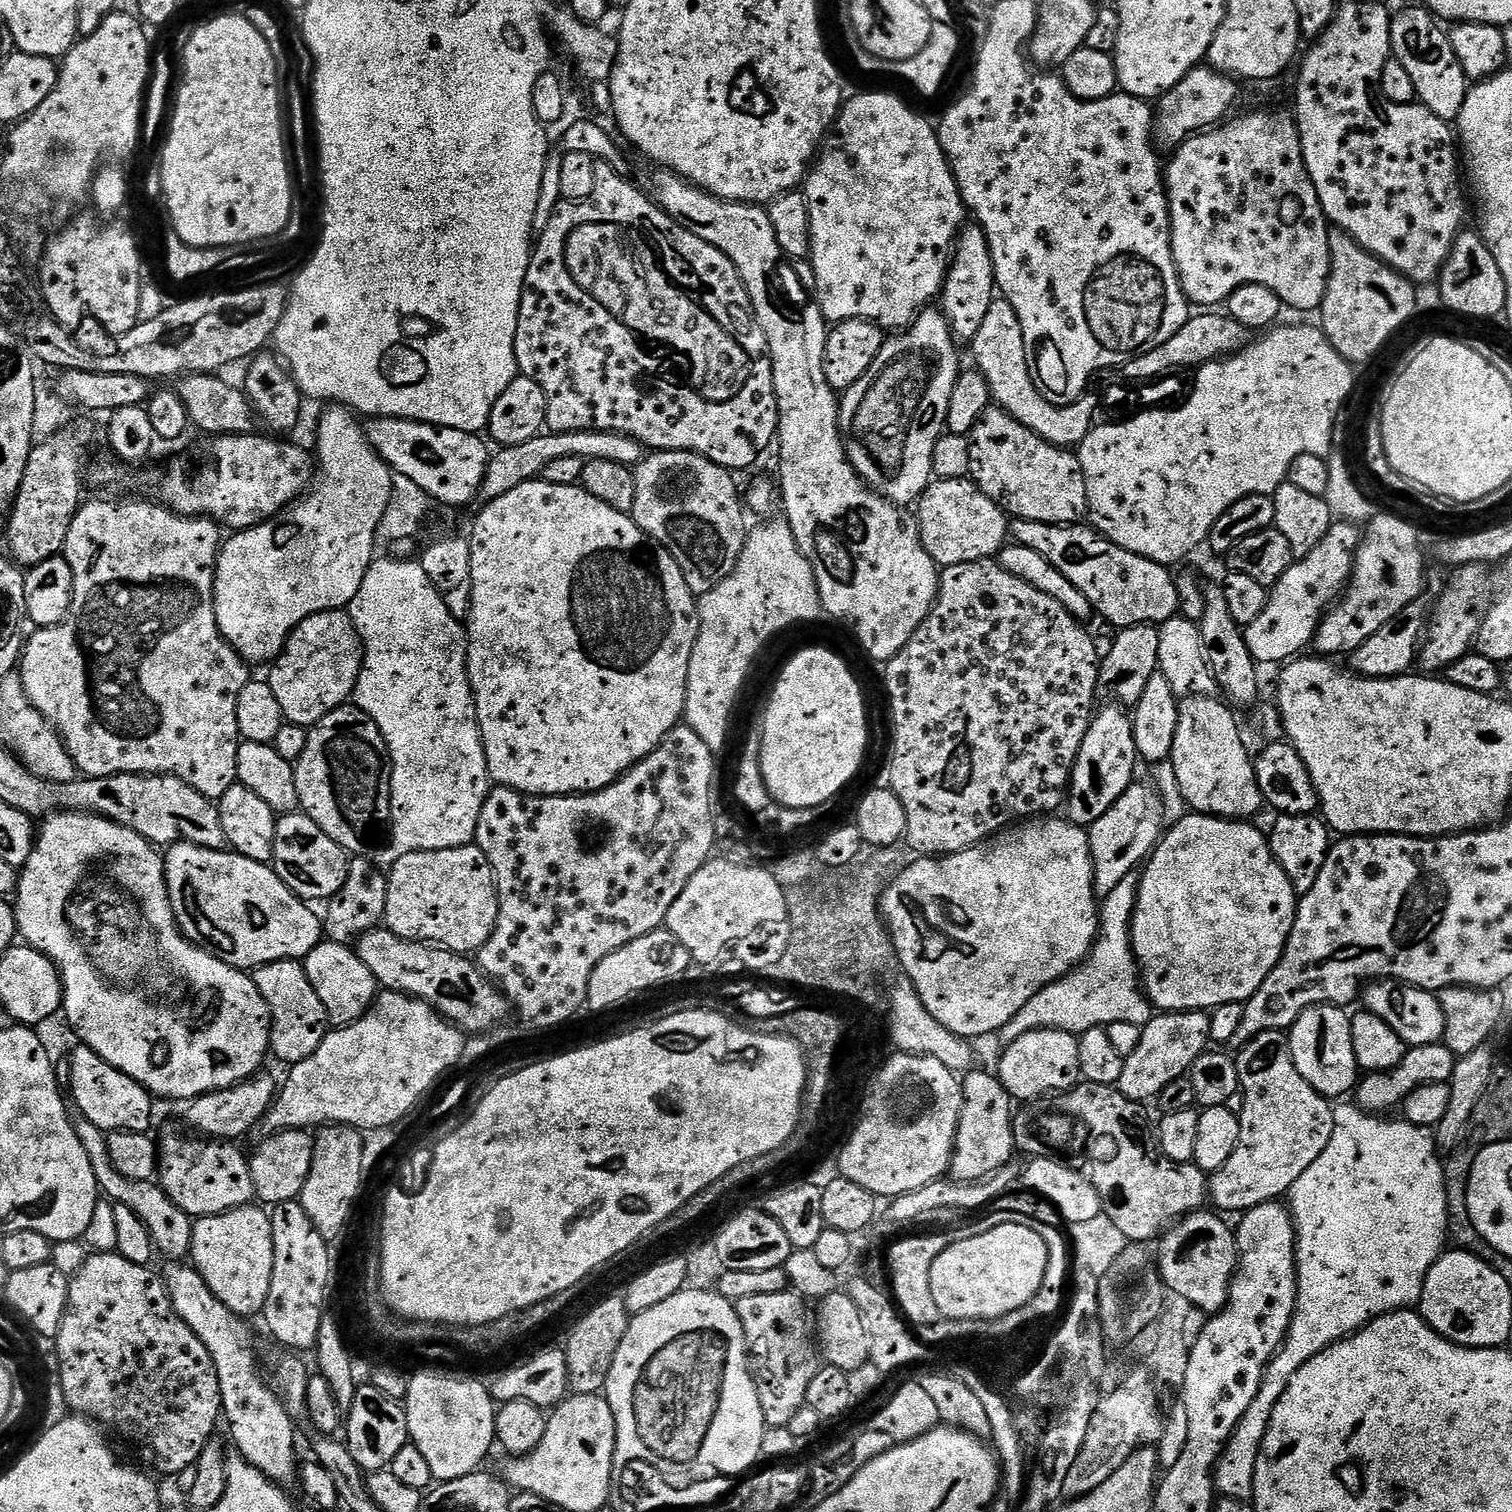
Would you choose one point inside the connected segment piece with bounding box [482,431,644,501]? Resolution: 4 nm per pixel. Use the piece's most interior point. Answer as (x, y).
(527, 461)

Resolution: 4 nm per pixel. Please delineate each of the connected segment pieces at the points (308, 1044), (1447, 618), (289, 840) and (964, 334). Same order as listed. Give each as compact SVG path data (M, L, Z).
M279 960L263 964L251 973L252 980L258 986L262 998L266 998L266 1006L272 1015L273 1057L291 1066L310 1058L318 1046L322 1046L325 1036L330 1031L326 1006L322 1006L314 986L310 986L310 978L306 978L306 970L299 960Z
M1467 564L1464 568L1457 568L1451 573L1452 581L1448 584L1448 593L1440 600L1440 605L1436 608L1436 617L1431 617L1430 631L1427 633L1426 639L1420 649L1418 664L1425 673L1436 674L1441 670L1445 670L1452 663L1458 662L1468 653L1473 651L1474 645L1477 643L1480 627L1484 621L1484 616L1492 606L1494 599L1494 588L1492 592L1492 576L1487 567L1482 564Z
M303 811L285 812L276 821L274 830L274 854L271 867L276 869L278 878L290 886L294 895L299 896L305 902L327 902L342 890L346 882L349 853L345 852L318 822L304 815Z
M972 222L960 229L951 261L948 265L948 276L944 280L943 289L938 297L944 316L952 328L952 334L961 345L971 345L972 340L982 327L982 321L990 310L992 301L997 299L996 275L992 251L983 228Z

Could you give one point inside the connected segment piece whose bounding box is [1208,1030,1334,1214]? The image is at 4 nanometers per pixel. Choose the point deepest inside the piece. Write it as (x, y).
(1284, 1123)

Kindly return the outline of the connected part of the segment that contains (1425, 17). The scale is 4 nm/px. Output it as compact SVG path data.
M1427 7L1404 8L1392 16L1391 55L1410 73L1414 82L1417 101L1423 107L1438 114L1438 118L1449 122L1459 121L1462 102L1466 102L1466 94L1470 87L1468 75L1462 70L1458 54L1454 54L1454 46L1450 46L1450 38L1445 29L1440 29L1437 17Z

